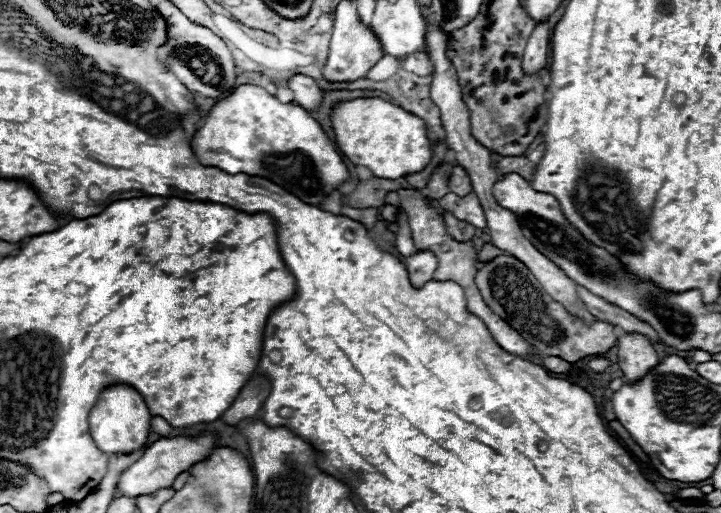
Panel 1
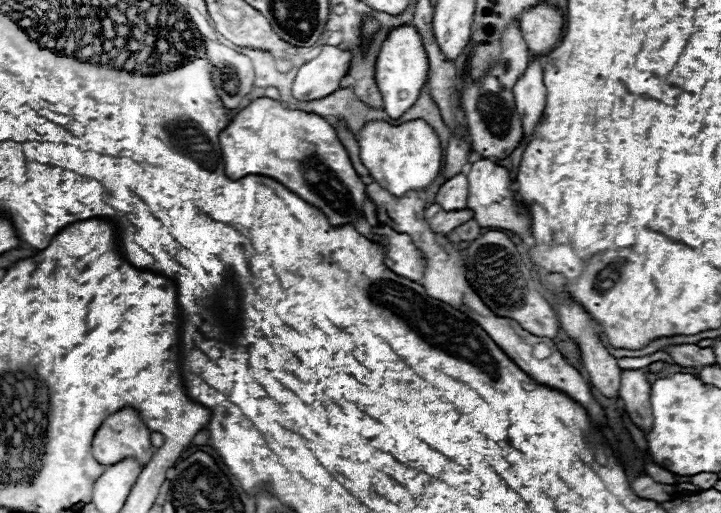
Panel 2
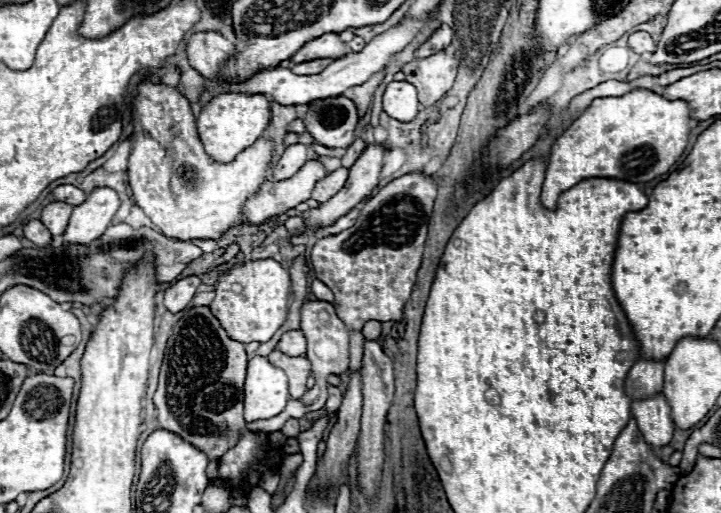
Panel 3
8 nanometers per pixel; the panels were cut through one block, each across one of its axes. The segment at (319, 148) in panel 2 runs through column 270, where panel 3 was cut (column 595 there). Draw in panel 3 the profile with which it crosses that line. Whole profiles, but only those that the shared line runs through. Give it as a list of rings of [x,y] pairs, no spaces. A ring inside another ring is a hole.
[[[642,88],[620,98],[596,98],[550,148],[542,184],[542,206],[556,210],[558,196],[586,178],[614,178],[638,184],[668,172],[688,144],[688,112],[684,100],[666,100]]]

